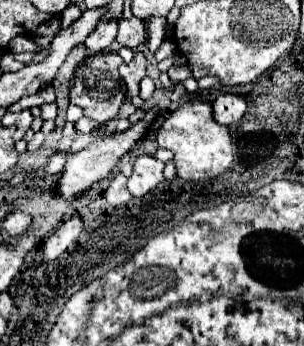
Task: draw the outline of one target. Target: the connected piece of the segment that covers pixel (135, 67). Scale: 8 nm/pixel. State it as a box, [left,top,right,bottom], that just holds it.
[118,53,146,101]

